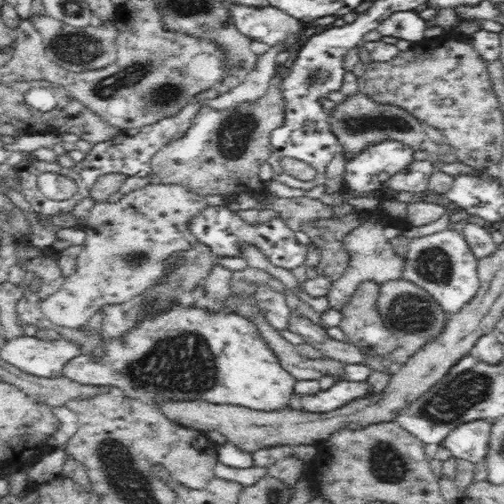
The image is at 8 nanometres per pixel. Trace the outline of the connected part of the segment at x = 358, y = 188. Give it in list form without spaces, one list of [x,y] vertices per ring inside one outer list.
[[[384,140],[368,146],[346,162],[344,188],[357,193],[376,192],[384,188],[392,176],[408,168],[413,150],[396,140]]]

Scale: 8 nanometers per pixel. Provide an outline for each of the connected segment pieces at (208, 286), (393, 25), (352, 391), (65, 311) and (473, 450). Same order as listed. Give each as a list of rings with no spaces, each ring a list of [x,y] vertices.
[[[214,264],[208,274],[203,277],[204,291],[203,305],[209,312],[221,312],[224,307],[224,300],[231,295],[232,270]]]
[[[416,11],[395,12],[378,25],[378,32],[382,36],[394,36],[408,42],[420,41],[426,30],[426,21]]]
[[[337,380],[326,390],[320,390],[317,394],[307,396],[294,395],[293,408],[302,412],[330,412],[331,410],[346,406],[354,400],[369,397],[373,393],[366,381],[352,382]]]
[[[151,183],[135,192],[124,193],[118,202],[96,203],[83,227],[85,239],[82,242],[82,252],[76,258],[74,274],[64,278],[64,286],[58,292],[40,300],[40,311],[54,325],[62,328],[80,328],[104,305],[121,305],[160,284],[160,278],[164,278],[165,260],[175,254],[192,250],[198,243],[188,229],[188,224],[206,206],[208,201],[204,199],[204,195],[191,192],[179,185]]]
[[[473,420],[461,424],[446,435],[440,445],[448,448],[454,457],[481,465],[488,456],[492,420]]]

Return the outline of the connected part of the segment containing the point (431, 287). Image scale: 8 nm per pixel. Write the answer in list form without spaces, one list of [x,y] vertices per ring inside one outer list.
[[[444,230],[430,236],[410,240],[410,250],[404,258],[402,278],[423,288],[447,314],[458,312],[479,289],[478,258],[458,230]]]

